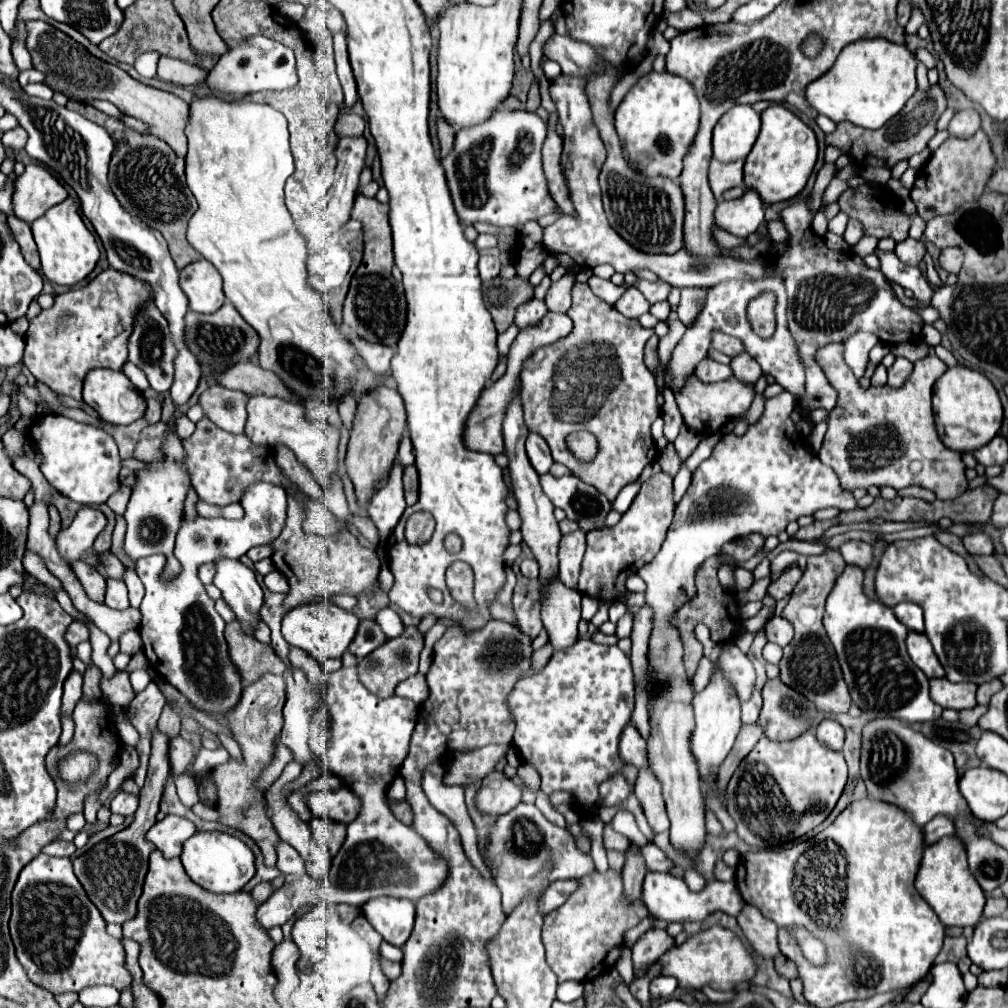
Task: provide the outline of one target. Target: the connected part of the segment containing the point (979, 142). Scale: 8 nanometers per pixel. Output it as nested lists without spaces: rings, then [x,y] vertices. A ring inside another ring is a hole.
[[[978,130],[972,138],[966,140],[950,136],[930,156],[922,170],[918,170],[916,182],[910,190],[910,198],[914,194],[914,204],[924,220],[930,220],[936,214],[952,212],[956,204],[964,204],[964,200],[978,200],[982,196],[982,192],[986,190],[984,180],[988,180],[988,172],[992,172],[994,166],[996,160],[990,150],[988,136],[982,130]]]

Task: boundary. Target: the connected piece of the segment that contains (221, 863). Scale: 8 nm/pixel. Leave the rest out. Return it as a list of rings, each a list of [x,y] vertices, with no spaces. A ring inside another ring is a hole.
[[[196,832],[192,838],[188,838],[188,842],[184,842],[180,860],[186,868],[186,874],[198,886],[214,894],[228,894],[242,890],[256,874],[252,850],[240,838],[226,832]]]

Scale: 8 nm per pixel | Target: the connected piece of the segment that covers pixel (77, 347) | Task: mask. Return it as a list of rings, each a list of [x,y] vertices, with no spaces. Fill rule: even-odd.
[[[108,268],[108,270],[100,272],[100,274],[98,274],[98,276],[96,276],[88,286],[84,286],[84,288],[80,288],[80,290],[70,290],[70,292],[58,294],[58,296],[54,298],[54,306],[52,306],[52,308],[42,310],[36,318],[32,318],[32,320],[30,320],[30,328],[28,328],[28,332],[26,332],[24,358],[22,358],[24,366],[32,372],[32,376],[34,376],[36,380],[46,382],[46,384],[56,392],[56,394],[70,396],[70,398],[74,398],[74,400],[82,400],[82,380],[84,380],[84,376],[86,376],[86,372],[88,372],[88,370],[92,370],[92,368],[104,368],[104,366],[114,366],[114,370],[120,370],[120,368],[124,366],[124,362],[128,360],[126,342],[128,342],[128,332],[132,332],[132,304],[136,304],[136,300],[140,300],[140,292],[144,292],[144,296],[148,296],[148,300],[150,300],[150,296],[152,296],[152,294],[148,292],[148,286],[146,286],[146,284],[140,284],[140,280],[136,280],[136,278],[132,278],[132,276],[124,274],[124,272],[116,272],[114,268]]]

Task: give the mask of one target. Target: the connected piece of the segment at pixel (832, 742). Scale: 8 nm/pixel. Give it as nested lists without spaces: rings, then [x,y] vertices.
[[[824,718],[818,728],[816,728],[816,738],[820,744],[832,748],[832,750],[842,750],[844,744],[844,728],[832,720],[832,718]]]

